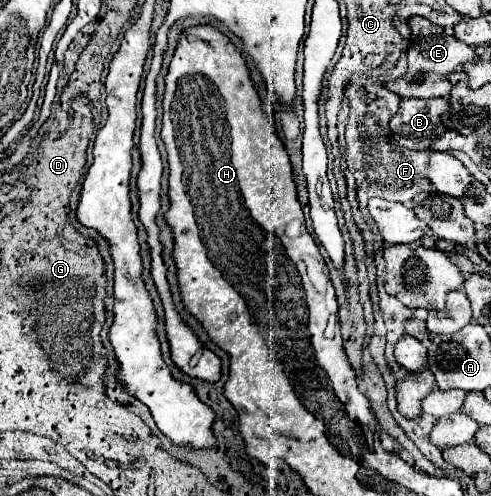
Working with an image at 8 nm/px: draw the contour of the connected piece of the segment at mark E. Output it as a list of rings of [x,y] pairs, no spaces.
[[[413,16],[411,22],[411,44],[409,44],[409,70],[405,78],[387,82],[385,86],[401,98],[449,98],[453,84],[449,82],[451,72],[459,72],[467,60],[475,60],[475,48],[455,40],[451,32],[431,24],[427,18]]]

